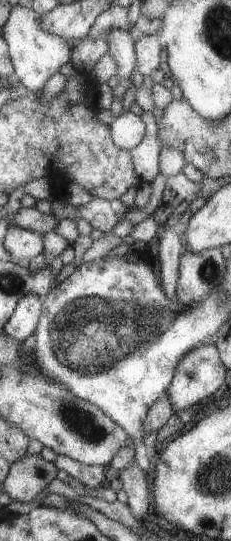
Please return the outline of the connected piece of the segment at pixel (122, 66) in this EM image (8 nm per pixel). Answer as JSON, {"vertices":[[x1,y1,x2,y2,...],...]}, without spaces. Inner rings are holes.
{"vertices":[[113,28,104,33,104,39,108,44,108,53,115,59,118,83,112,88,112,94,122,97,128,84,128,79,132,70,136,68,136,56,134,51,134,41,131,39,129,31,121,28]]}

